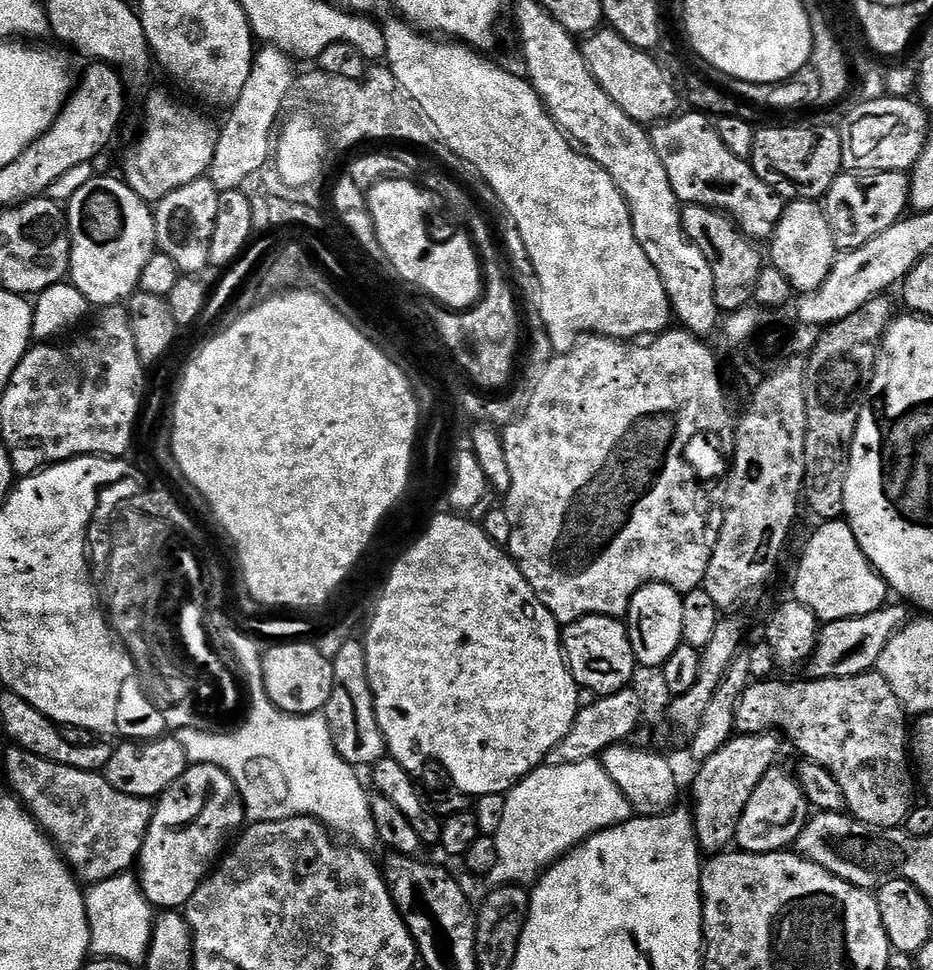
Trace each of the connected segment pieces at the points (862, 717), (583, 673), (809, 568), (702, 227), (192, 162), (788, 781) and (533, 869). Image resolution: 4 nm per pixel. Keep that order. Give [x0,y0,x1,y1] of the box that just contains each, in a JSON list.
[[734,670,914,830],[562,616,638,697],[791,519,890,622],[680,204,762,313],[122,92,220,202],[735,766,810,852],[486,759,634,885]]

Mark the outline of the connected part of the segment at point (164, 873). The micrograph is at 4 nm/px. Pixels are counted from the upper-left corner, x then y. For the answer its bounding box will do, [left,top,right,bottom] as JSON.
[138,764,245,910]

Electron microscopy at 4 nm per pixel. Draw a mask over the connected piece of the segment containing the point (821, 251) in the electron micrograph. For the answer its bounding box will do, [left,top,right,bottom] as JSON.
[771,200,836,294]

